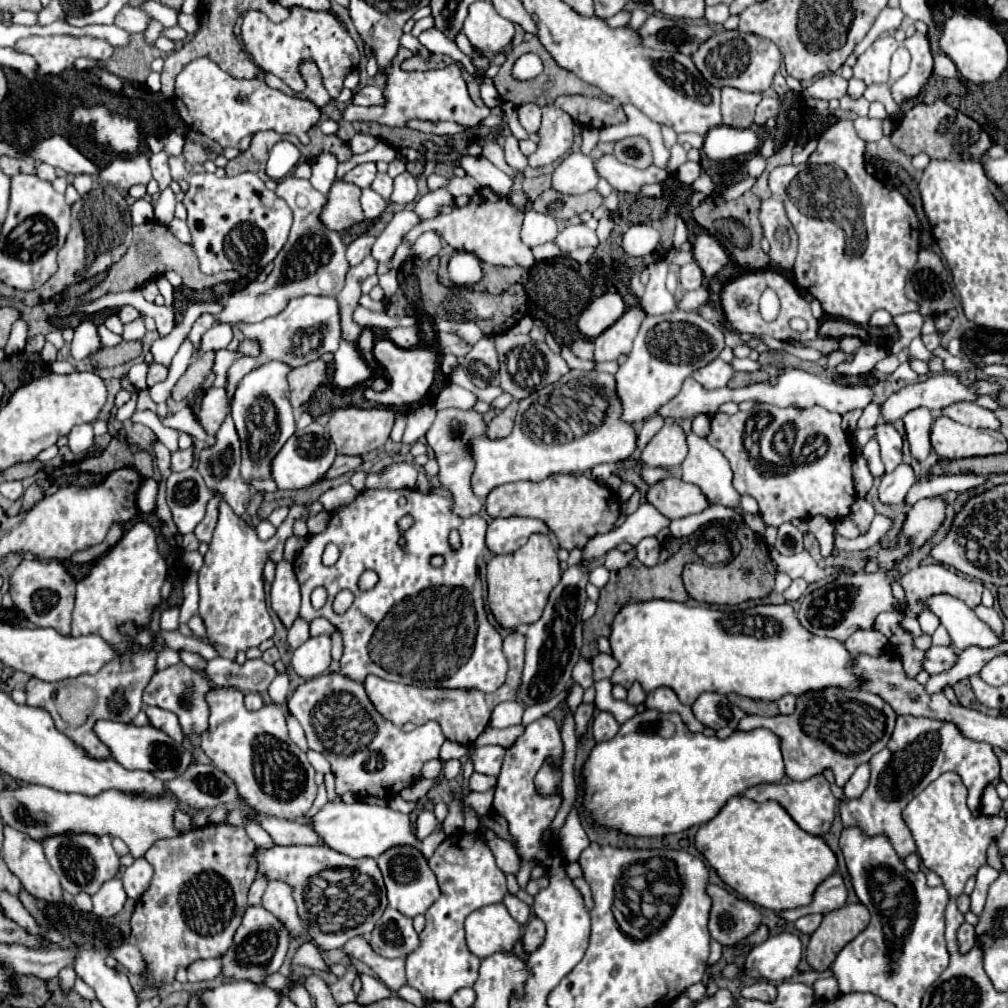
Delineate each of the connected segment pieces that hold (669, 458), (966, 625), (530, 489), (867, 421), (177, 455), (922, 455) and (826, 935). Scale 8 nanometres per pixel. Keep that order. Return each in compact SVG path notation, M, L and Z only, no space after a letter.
M665 422L665 426L651 438L651 442L641 452L641 460L647 466L679 466L687 456L685 432L675 422Z
M931 596L927 600L927 608L935 612L941 624L949 630L953 646L963 650L967 646L989 648L995 646L1001 638L997 638L987 624L983 624L967 604L955 600L953 596Z
M553 474L543 482L511 482L493 488L485 500L487 514L491 518L507 516L531 516L547 522L565 550L583 548L595 532L607 532L619 518L621 502L611 488L585 478L583 474Z
M871 402L871 404L863 410L863 416L859 418L857 426L859 426L859 428L873 428L873 426L877 424L877 420L879 420L879 410L881 410L881 406L875 404L875 402Z
M193 448L189 450L177 450L171 455L172 471L183 471L191 467L193 464Z
M917 408L907 412L907 416L903 416L905 422L905 432L907 432L907 440L911 444L911 454L921 462L927 458L931 444L929 444L929 432L933 426L933 416L927 408Z
M847 904L825 914L807 946L809 966L819 972L827 970L839 950L869 926L869 918L869 910L863 904Z

